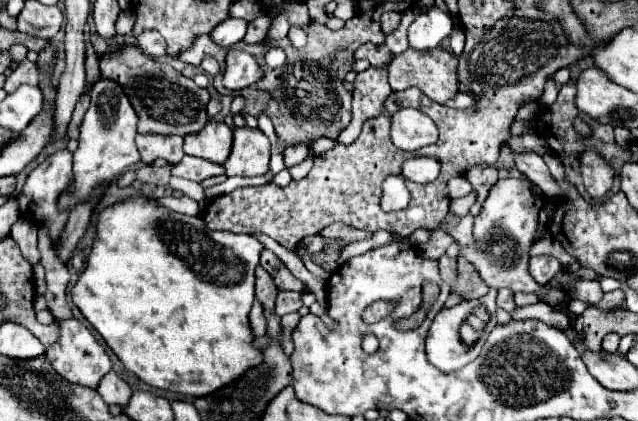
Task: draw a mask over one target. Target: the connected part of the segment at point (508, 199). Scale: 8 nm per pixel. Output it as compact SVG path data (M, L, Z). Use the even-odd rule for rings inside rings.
M526 178L498 180L494 184L494 188L490 190L490 196L482 204L480 214L474 218L476 244L472 248L460 248L460 254L470 264L474 264L474 268L478 270L478 274L490 288L496 288L496 290L510 288L512 292L546 292L548 302L552 306L560 306L562 300L564 302L568 300L568 296L564 296L564 292L556 292L556 290L552 292L548 286L536 284L528 272L530 248L536 238L538 212L540 212L542 204L544 204L544 196L542 196L540 188L536 188L536 184L532 184L530 180L526 180ZM496 232L506 234L506 240L496 240L496 248L492 248L492 254L488 254L486 250L490 248Z

